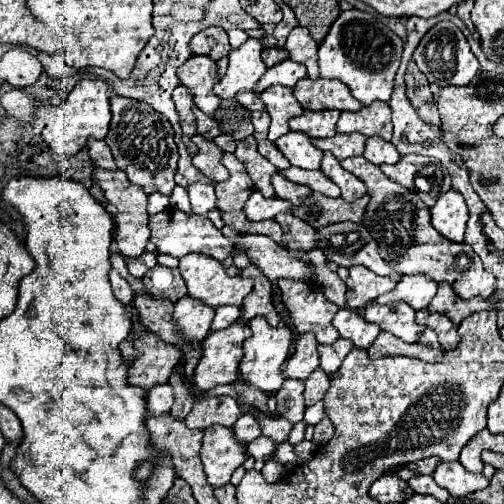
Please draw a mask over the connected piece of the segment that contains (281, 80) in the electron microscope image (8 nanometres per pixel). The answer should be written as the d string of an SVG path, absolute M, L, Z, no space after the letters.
M285 60L277 66L271 66L257 82L255 86L255 92L261 94L263 90L267 90L269 86L273 84L281 84L281 86L287 86L287 88L293 88L297 84L297 80L305 78L307 76L307 70L303 68L303 64L299 62L293 62L293 60Z

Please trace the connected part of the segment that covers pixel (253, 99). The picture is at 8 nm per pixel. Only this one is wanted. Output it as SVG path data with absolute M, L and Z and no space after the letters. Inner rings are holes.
M243 90L243 92L239 92L239 94L235 96L235 100L237 100L241 106L245 106L247 110L263 110L263 108L265 108L265 104L259 100L259 96L257 96L253 90Z

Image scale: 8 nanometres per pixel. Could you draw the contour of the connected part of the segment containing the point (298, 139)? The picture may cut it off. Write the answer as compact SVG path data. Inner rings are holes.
M287 132L275 140L275 146L291 162L291 166L303 170L317 170L323 158L323 152L311 144L311 138L305 132Z

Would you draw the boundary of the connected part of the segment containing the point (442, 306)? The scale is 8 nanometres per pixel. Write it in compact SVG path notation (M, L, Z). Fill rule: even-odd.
M439 284L439 290L437 290L435 298L431 300L431 304L427 306L427 310L445 314L447 318L451 318L459 326L467 316L493 308L493 304L497 300L498 298L494 295L487 300L483 300L479 296L463 300L453 292L453 288L449 284Z

